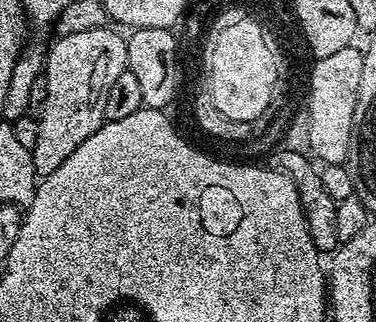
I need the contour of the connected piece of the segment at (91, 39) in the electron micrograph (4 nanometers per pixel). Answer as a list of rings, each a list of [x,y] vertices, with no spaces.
[[[110,28],[99,30],[84,30],[83,32],[71,32],[62,34],[56,40],[53,47],[48,47],[43,73],[47,76],[47,100],[37,118],[39,124],[39,140],[35,140],[33,159],[35,160],[35,172],[38,176],[44,176],[55,172],[87,136],[95,136],[105,120],[105,109],[107,108],[107,95],[111,92],[111,84],[127,69],[126,39],[120,38]]]

